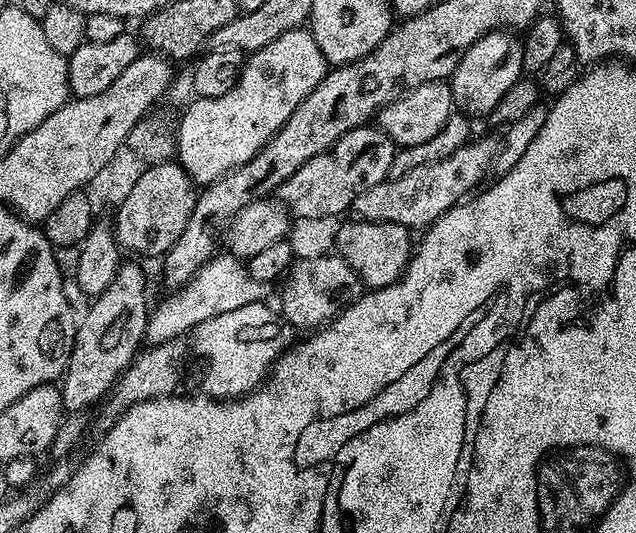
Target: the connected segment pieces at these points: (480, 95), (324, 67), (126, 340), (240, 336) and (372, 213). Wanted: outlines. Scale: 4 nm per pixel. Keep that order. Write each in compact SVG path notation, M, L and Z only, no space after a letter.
M500 30L489 32L486 37L487 43L492 43L489 48L484 48L485 45L479 43L462 54L458 66L452 72L450 83L453 105L463 115L469 118L487 118L494 106L498 106L502 94L506 94L506 90L510 90L514 82L522 79L522 44L517 37L515 40L512 36L515 35L505 34Z
M301 26L286 30L286 34L282 34L282 38L274 38L270 46L262 46L262 50L251 53L244 61L238 82L226 94L209 100L193 99L193 104L185 110L180 120L180 128L178 124L174 132L175 155L186 174L190 174L192 183L197 186L213 184L230 170L250 162L250 158L254 158L254 154L258 154L258 150L262 150L262 146L266 146L266 142L270 142L274 133L284 125L286 118L294 114L302 98L306 98L306 94L310 94L310 90L322 82L329 67L328 59L322 50L318 50L318 42L314 42L311 31Z
M121 263L119 270L114 274L114 282L110 282L110 286L106 286L103 294L91 301L90 307L83 313L85 316L79 317L76 341L72 343L68 367L62 377L62 383L59 385L62 402L69 413L83 413L85 411L83 408L103 401L115 388L116 381L132 365L145 343L149 311L148 280L144 277L143 270L136 264Z
M264 302L241 306L239 309L240 316L222 314L219 320L207 320L203 326L195 329L196 348L201 352L201 358L212 360L204 368L203 395L218 400L231 400L256 391L264 383L266 377L272 371L272 365L276 363L278 357L284 353L290 344L290 339L288 340L289 329L286 327L285 321L278 318L275 311L272 311L273 313L268 312L268 306Z
M484 136L481 140L476 139L469 139L468 143L454 150L450 158L414 166L414 170L402 174L402 178L397 180L389 178L378 182L378 186L370 186L370 190L365 190L363 194L358 194L358 198L354 198L351 211L361 220L370 222L389 220L406 226L409 230L427 228L439 216L446 214L446 210L459 204L473 190L479 189L485 183L484 175L488 171L490 173L493 171L498 151L497 137L496 140L492 136Z

